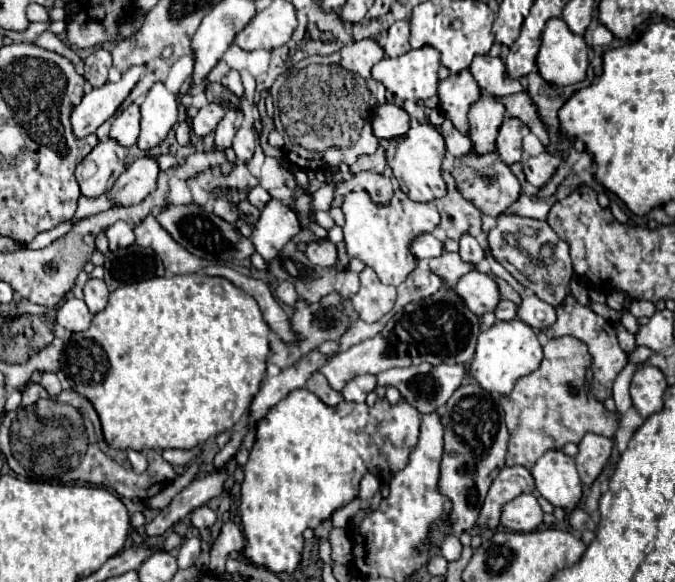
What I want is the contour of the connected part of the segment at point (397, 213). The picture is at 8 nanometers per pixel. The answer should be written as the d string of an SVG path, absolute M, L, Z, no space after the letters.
M397 189L393 199L385 205L373 203L367 191L351 191L343 197L341 209L345 213L343 233L349 257L361 259L377 273L381 283L395 287L415 269L415 257L409 251L409 243L423 233L431 233L439 225L439 215L433 203L415 203L401 189Z

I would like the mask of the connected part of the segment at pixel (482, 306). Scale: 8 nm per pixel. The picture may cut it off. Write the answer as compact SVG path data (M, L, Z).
M469 271L467 275L463 275L455 285L455 291L475 315L495 311L501 301L499 285L495 283L495 279L479 271Z

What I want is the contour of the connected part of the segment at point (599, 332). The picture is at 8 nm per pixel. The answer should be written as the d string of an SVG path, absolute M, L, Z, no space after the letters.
M567 295L565 303L561 307L557 307L557 321L549 329L545 329L545 335L547 337L571 335L571 337L575 337L587 345L589 355L591 355L591 369L593 369L593 393L599 401L605 401L611 395L611 387L613 387L615 377L619 375L619 371L629 361L627 353L619 347L615 327L607 319L599 317L595 311L579 305L571 295Z

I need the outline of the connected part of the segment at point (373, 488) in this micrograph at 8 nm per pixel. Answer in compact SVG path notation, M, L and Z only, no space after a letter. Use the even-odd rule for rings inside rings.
M367 473L367 475L361 479L361 491L359 491L359 499L361 499L361 501L371 499L371 497L373 497L373 495L379 491L379 485L381 485L381 481L379 481L375 475Z

